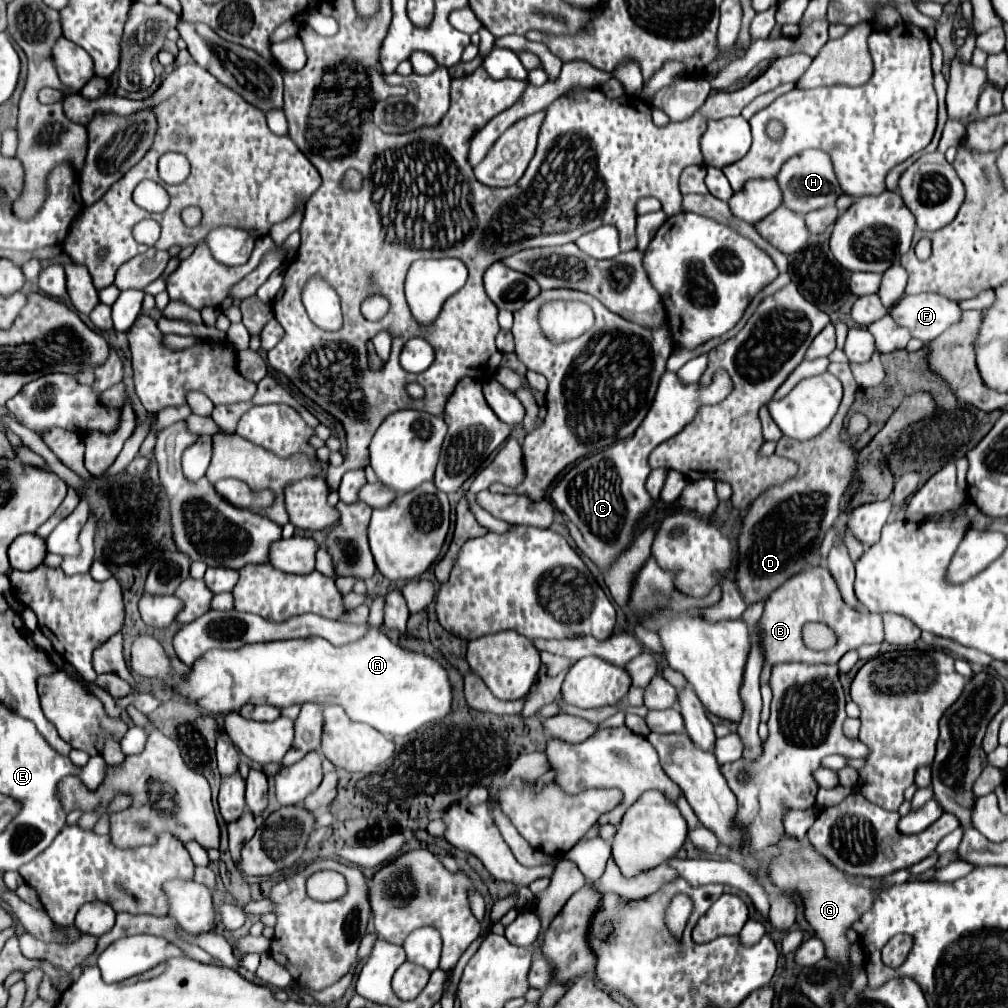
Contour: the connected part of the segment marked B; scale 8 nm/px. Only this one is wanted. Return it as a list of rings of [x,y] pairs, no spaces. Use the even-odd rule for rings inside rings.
[[[826,567],[806,569],[788,579],[782,587],[778,587],[764,603],[764,613],[758,621],[758,627],[760,627],[760,645],[764,649],[764,665],[770,667],[788,661],[800,661],[808,665],[838,663],[838,659],[850,649],[884,641],[880,615],[870,611],[856,611],[844,605],[836,589],[836,581],[832,579]]]

